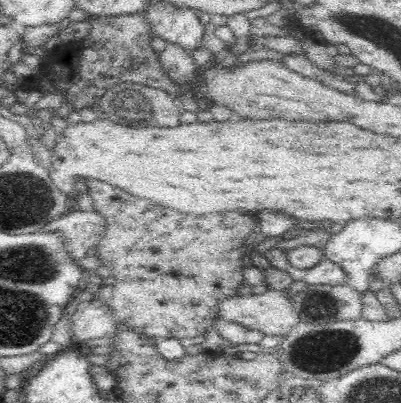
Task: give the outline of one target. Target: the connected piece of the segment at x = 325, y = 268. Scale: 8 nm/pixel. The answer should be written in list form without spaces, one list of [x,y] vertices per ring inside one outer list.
[[[326,257],[310,269],[298,269],[292,266],[286,267],[286,271],[294,281],[306,281],[309,285],[344,285],[347,283],[345,271]]]

